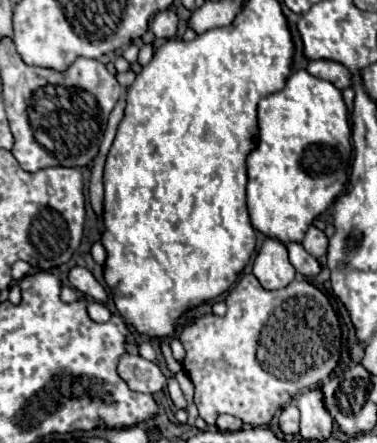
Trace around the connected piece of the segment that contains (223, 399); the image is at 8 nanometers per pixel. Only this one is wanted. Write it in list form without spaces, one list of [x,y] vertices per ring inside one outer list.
[[[249,273],[243,275],[229,291],[225,305],[225,317],[217,317],[213,313],[201,315],[195,321],[189,321],[179,335],[179,341],[185,347],[183,371],[195,385],[195,405],[199,409],[199,417],[205,419],[207,425],[215,425],[217,415],[221,413],[229,413],[253,427],[267,425],[283,403],[291,401],[297,393],[319,385],[335,369],[341,341],[339,321],[331,303],[315,285],[307,281],[293,281],[279,291],[267,291],[261,287],[257,277]]]

